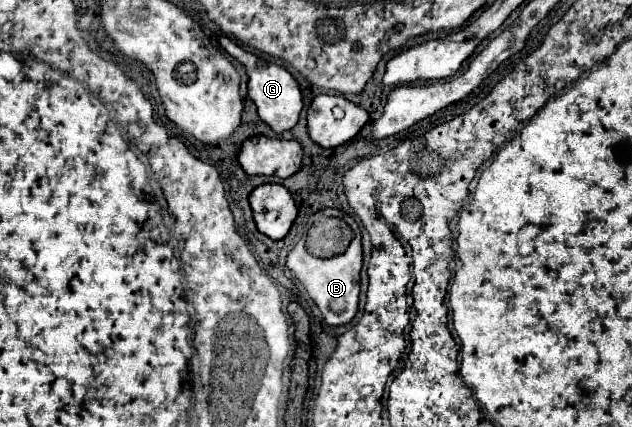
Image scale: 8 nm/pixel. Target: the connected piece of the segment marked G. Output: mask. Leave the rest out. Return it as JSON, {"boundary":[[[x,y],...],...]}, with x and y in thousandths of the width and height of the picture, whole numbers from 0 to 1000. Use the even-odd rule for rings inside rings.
{"boundary":[[[354,82],[345,91],[345,101],[361,129],[377,138],[389,157],[389,171],[392,171],[392,227],[405,241],[411,279],[421,293],[427,293],[437,311],[462,302],[472,288],[472,269],[478,260],[478,218],[475,218],[472,190],[449,157],[430,152],[430,148],[421,148],[421,143],[408,138],[405,129],[386,119],[380,105],[373,105],[367,91],[361,91]]]}

